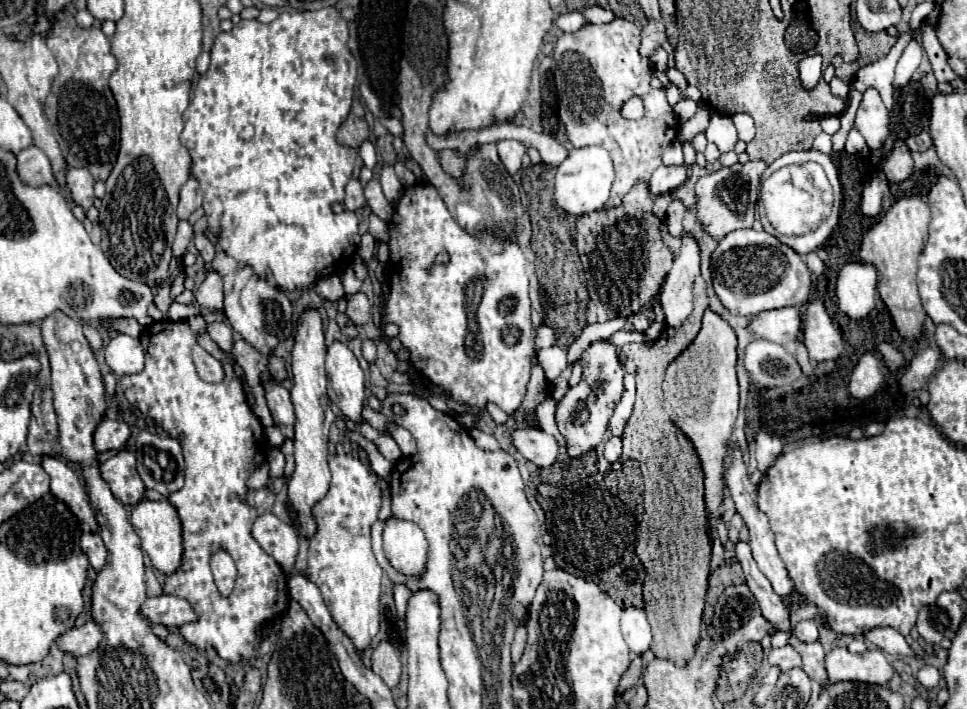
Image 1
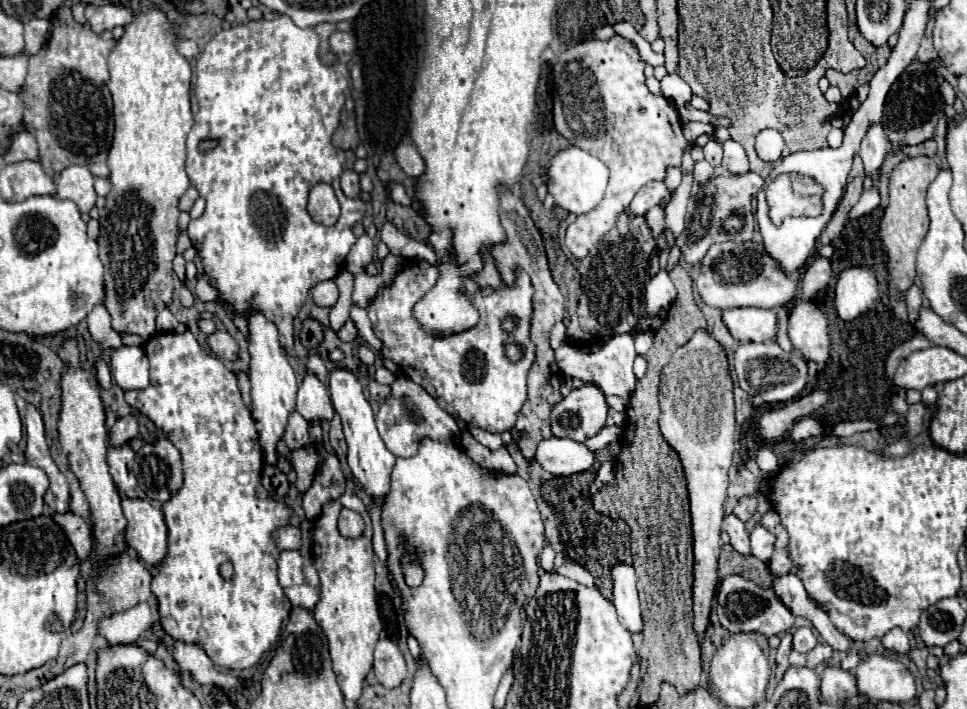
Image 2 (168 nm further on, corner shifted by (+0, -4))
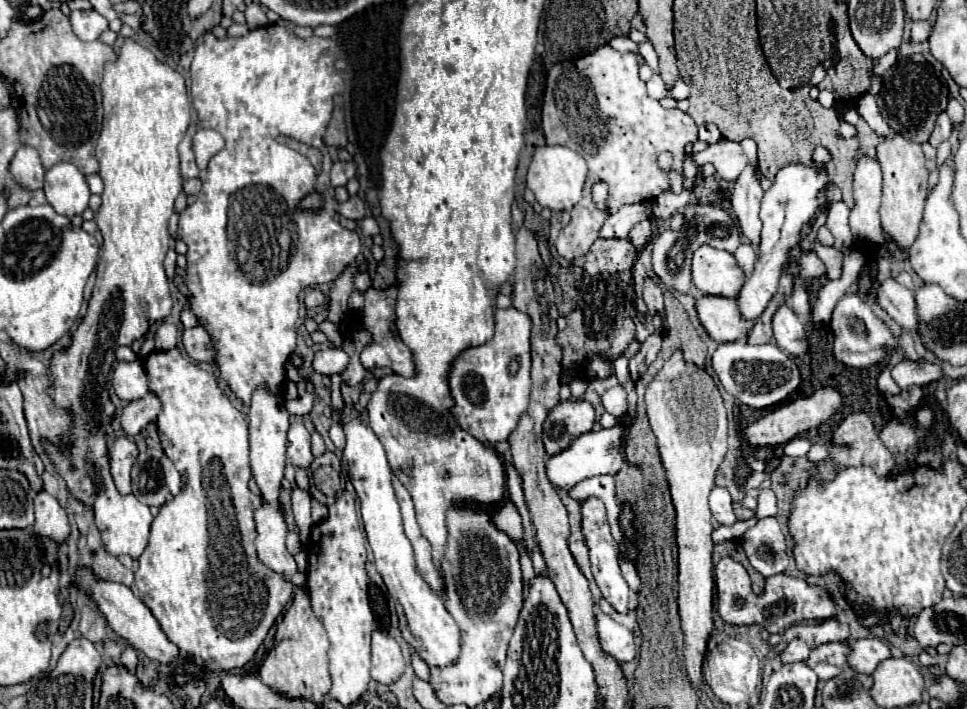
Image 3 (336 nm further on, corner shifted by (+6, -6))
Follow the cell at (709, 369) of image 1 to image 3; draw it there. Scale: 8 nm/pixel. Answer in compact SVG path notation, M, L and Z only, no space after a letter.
M682 351L666 361L654 381L646 389L646 409L650 427L658 439L658 451L670 483L672 503L676 509L676 541L678 541L678 607L684 633L684 657L688 675L698 687L702 677L702 659L712 631L712 597L714 597L714 565L712 565L712 515L708 495L714 489L714 477L728 451L728 419L722 395L704 367L688 363Z

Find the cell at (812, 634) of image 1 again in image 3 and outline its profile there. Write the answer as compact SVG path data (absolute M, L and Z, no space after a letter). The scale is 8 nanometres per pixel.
M792 639L786 647L786 651L782 653L782 663L796 663L796 661L806 661L810 653L810 647L806 645L806 641L802 639Z

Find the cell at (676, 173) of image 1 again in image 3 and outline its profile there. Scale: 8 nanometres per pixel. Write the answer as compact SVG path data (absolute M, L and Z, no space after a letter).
M638 201L634 205L624 205L614 215L608 217L604 227L600 229L600 237L604 239L622 239L628 237L630 229L652 215L652 203L650 201Z

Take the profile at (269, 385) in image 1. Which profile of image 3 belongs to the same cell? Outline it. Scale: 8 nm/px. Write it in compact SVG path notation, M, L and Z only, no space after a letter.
M296 421L290 425L288 429L288 449L286 449L288 461L294 467L308 467L312 463L312 453L310 453L310 433L306 431L306 427Z

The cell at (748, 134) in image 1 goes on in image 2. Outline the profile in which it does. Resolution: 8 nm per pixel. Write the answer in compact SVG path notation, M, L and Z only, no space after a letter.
M689 105L679 107L678 109L680 120L683 124L688 122L703 122L703 123L718 123L718 125L724 125L728 127L728 119L714 119L710 117L706 111L698 111Z

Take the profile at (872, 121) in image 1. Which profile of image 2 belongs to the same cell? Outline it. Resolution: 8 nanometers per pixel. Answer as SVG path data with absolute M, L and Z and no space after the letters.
M872 125L866 133L866 137L862 139L862 145L860 145L860 157L864 161L866 177L872 177L874 181L880 179L886 153L888 153L886 133L880 125Z

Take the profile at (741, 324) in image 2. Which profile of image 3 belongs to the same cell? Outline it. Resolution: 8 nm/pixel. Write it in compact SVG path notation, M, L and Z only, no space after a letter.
M702 295L696 299L696 311L710 339L718 343L732 343L746 339L756 325L756 321L746 321L746 317L742 317L738 303L734 299L726 297Z

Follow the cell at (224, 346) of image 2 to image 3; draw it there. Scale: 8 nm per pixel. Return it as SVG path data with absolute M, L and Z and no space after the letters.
M192 327L184 331L184 347L188 351L188 355L194 361L204 361L204 363L212 363L216 359L216 349L212 345L210 335L206 333L206 329L202 327Z

